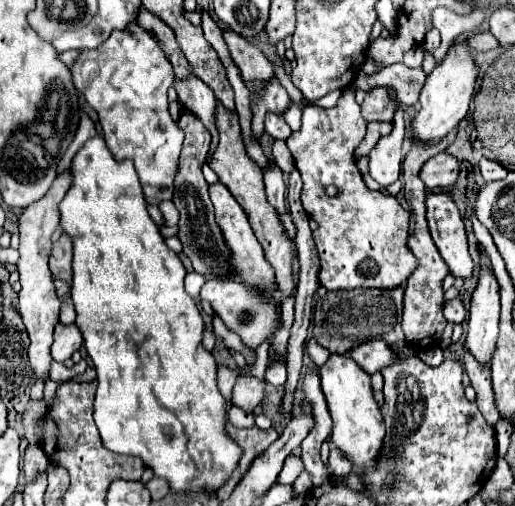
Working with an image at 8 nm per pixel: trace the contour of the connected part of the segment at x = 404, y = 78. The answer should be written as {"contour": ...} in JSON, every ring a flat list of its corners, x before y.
{"contour":[[403,63,389,65,389,67,385,67,383,71,379,71,375,75,365,75,361,71,355,79,355,85,363,91,367,91,371,87,379,87,379,85,393,87,395,93,397,93,397,101,405,107,417,103,423,83,425,83,423,69,409,69]]}

